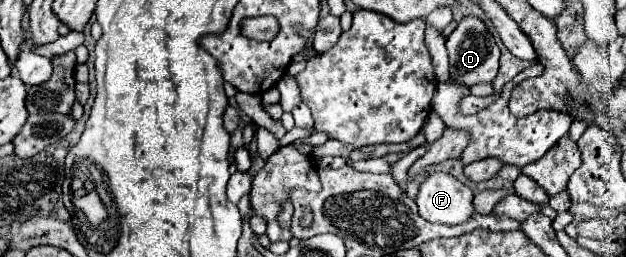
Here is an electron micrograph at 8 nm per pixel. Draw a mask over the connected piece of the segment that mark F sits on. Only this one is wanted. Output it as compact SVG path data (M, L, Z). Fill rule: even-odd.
M434 172L420 184L416 204L428 222L462 224L474 212L472 196L472 190L452 174Z

